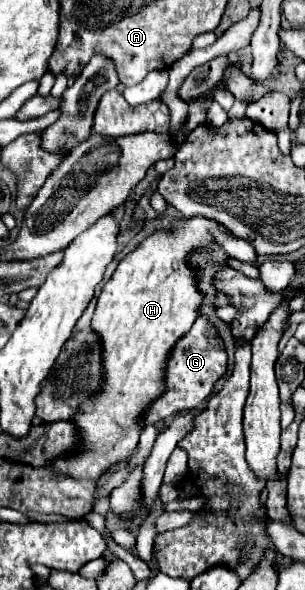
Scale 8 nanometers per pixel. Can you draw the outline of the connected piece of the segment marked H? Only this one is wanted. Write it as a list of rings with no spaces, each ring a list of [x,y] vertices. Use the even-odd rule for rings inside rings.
[[[204,217],[174,221],[170,231],[152,233],[128,253],[112,279],[104,285],[90,327],[100,335],[106,379],[102,379],[100,391],[90,395],[70,419],[76,423],[76,431],[80,431],[82,437],[80,451],[76,451],[78,455],[50,463],[54,473],[96,481],[110,467],[128,459],[136,449],[144,429],[146,407],[166,391],[164,367],[170,353],[190,331],[202,303],[194,281],[196,271],[186,265],[186,255],[214,241],[206,233],[206,229],[212,227],[218,227],[218,223]]]

